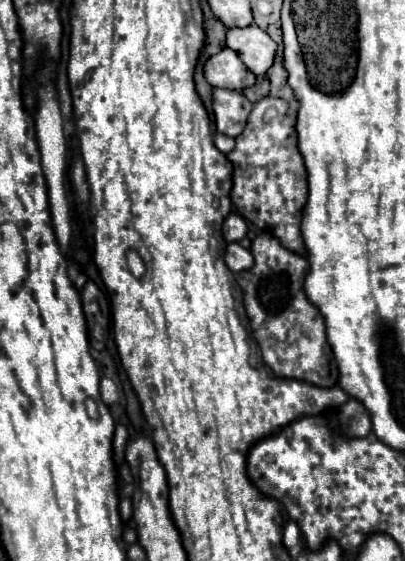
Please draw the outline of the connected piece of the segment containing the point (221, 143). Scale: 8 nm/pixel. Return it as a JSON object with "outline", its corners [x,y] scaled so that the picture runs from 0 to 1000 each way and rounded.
{"outline":[[[543,237],[528,239],[528,253],[533,262],[553,275],[570,271],[580,262],[578,246],[563,244],[560,241],[551,241]]]}

